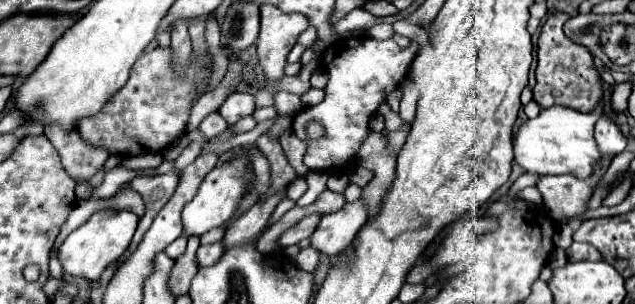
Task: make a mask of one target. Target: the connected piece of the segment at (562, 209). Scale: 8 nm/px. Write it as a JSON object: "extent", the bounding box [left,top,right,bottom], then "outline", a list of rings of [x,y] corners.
{"extent":[537,171,605,223],"outline":[[[601,171],[601,175],[593,175],[593,179],[573,179],[573,175],[545,175],[537,183],[537,189],[543,195],[549,215],[557,223],[569,223],[571,219],[583,217],[589,211],[587,203],[603,175],[605,171]]]}

